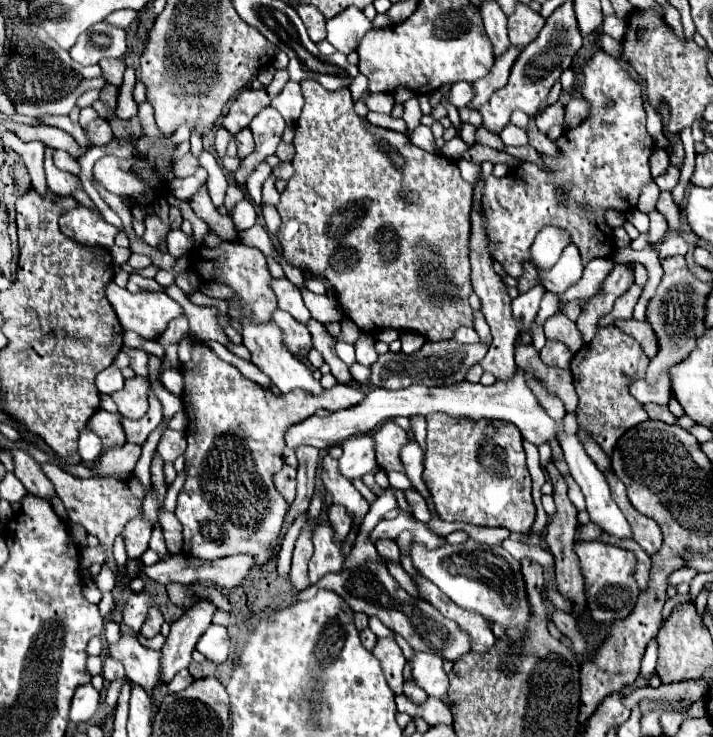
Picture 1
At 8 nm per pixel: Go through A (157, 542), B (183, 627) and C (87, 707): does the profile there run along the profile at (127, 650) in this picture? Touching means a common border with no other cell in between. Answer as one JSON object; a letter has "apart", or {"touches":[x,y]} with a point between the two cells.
{"A":"apart","B":{"touches":[159,667]},"C":"apart"}

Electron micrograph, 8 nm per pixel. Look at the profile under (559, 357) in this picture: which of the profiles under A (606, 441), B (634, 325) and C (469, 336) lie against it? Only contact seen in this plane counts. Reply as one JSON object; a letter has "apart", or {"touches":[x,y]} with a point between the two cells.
{"A":{"touches":[570,360]},"B":"apart","C":"apart"}

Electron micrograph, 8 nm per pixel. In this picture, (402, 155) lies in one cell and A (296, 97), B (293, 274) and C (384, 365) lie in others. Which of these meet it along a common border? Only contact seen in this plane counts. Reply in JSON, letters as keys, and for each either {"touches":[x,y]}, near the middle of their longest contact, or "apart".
{"A":{"touches":[302,106]},"B":{"touches":[289,263]},"C":{"touches":[440,339]}}

